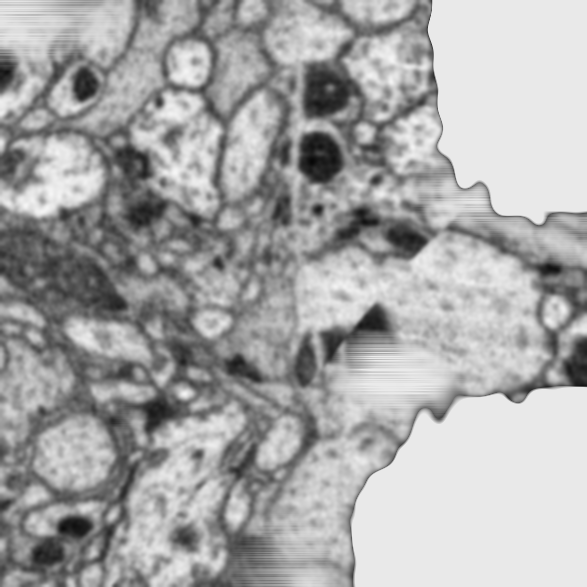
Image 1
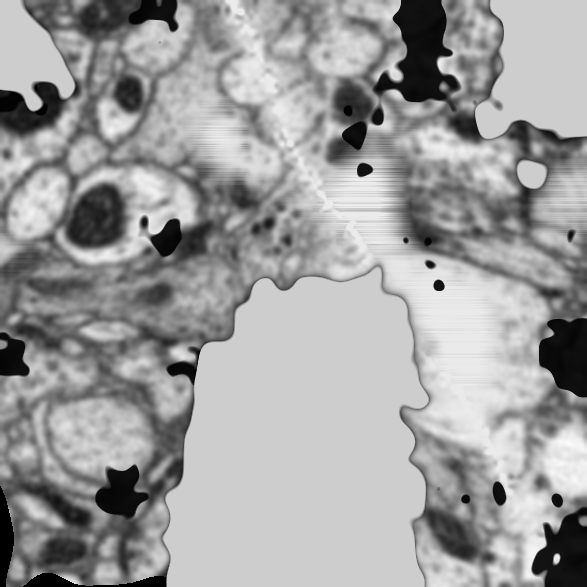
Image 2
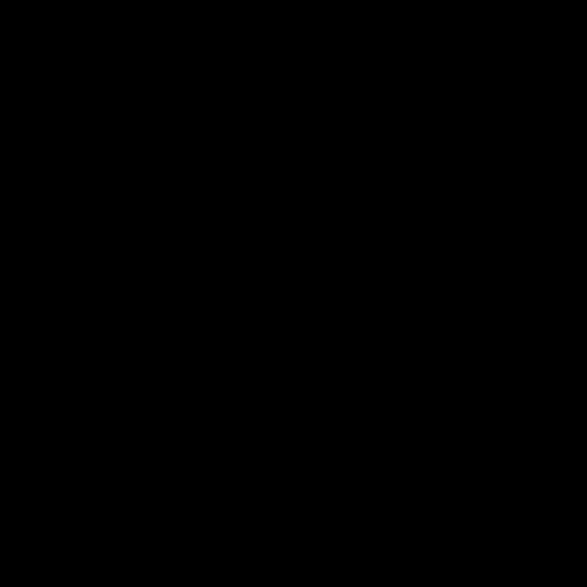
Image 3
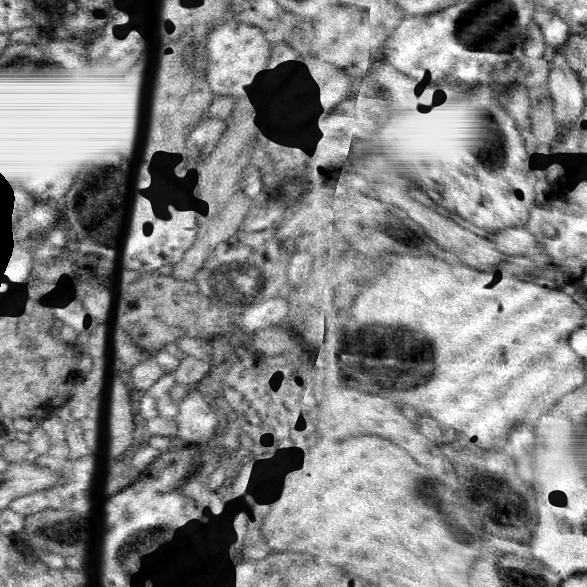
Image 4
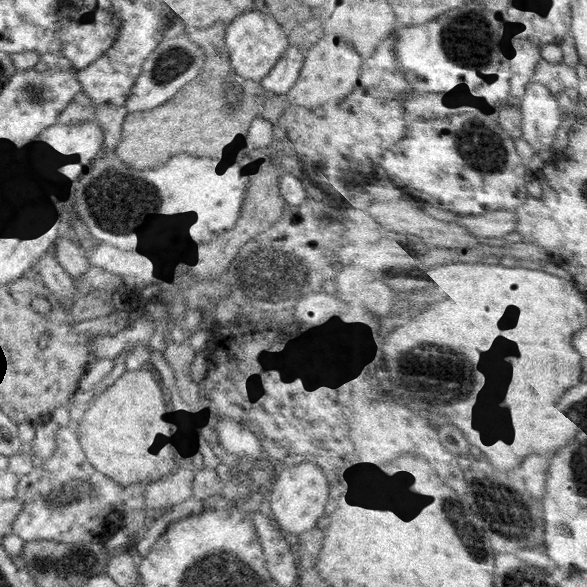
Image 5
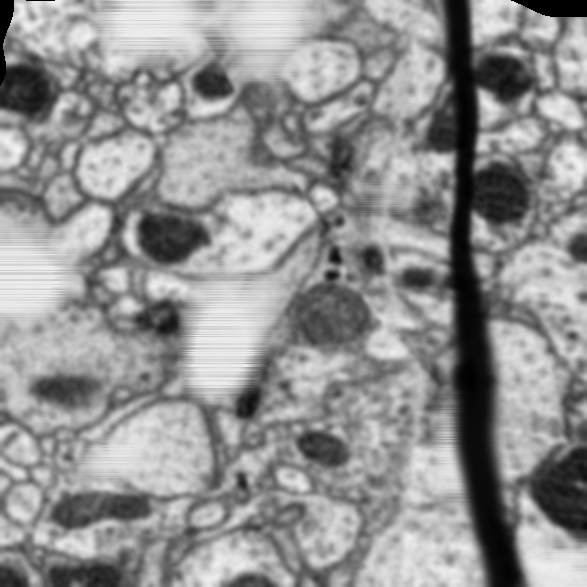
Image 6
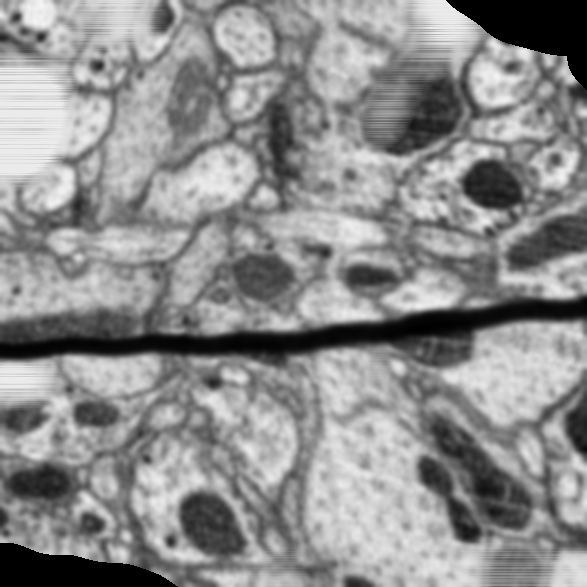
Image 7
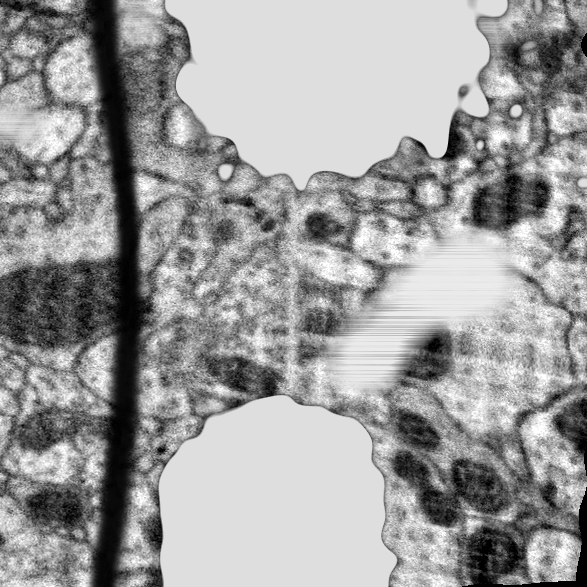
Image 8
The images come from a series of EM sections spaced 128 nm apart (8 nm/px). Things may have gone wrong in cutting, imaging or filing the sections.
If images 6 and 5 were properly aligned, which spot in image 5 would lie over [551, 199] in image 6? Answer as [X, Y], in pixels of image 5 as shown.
[532, 154]

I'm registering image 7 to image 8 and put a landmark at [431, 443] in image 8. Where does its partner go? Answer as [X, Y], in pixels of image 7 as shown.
[460, 448]

